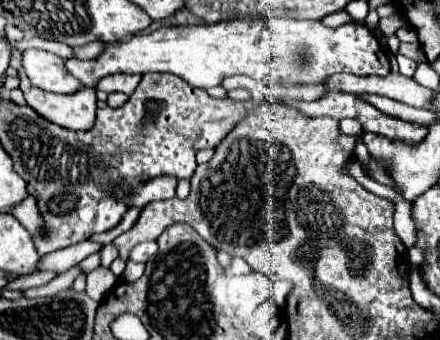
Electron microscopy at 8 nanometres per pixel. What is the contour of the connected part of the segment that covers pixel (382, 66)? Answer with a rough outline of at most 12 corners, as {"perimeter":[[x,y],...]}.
{"perimeter":[[228,20],[166,26],[66,70],[170,72],[196,88],[244,74],[320,84],[388,76],[360,22]]}

